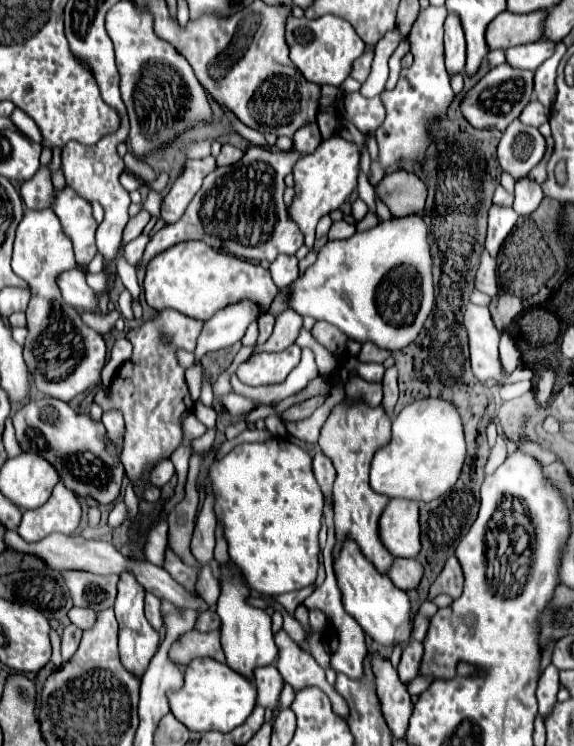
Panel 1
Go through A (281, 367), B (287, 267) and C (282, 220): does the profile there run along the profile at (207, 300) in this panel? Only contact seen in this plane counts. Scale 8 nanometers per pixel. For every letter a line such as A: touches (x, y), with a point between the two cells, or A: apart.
A: apart
B: touches (273, 279)
C: touches (209, 246)

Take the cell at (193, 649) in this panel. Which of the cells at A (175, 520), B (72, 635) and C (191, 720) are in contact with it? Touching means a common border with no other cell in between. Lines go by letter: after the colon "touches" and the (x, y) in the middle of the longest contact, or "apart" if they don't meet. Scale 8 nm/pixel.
A: apart
B: apart
C: touches (206, 657)

